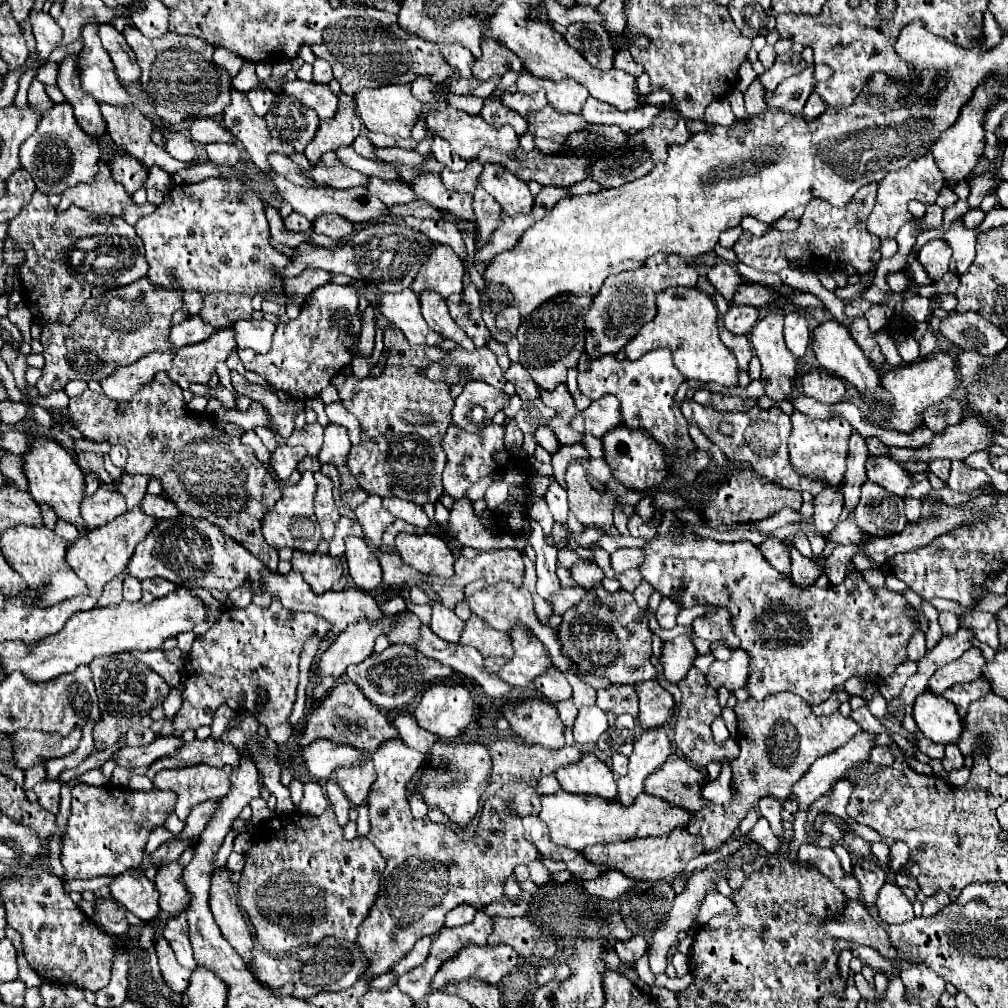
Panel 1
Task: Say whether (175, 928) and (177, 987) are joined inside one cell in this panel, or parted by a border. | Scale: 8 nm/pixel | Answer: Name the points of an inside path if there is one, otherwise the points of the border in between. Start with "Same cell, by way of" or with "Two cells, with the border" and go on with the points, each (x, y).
Two cells, with the border (161, 934), (172, 946), (180, 965), (193, 972)

